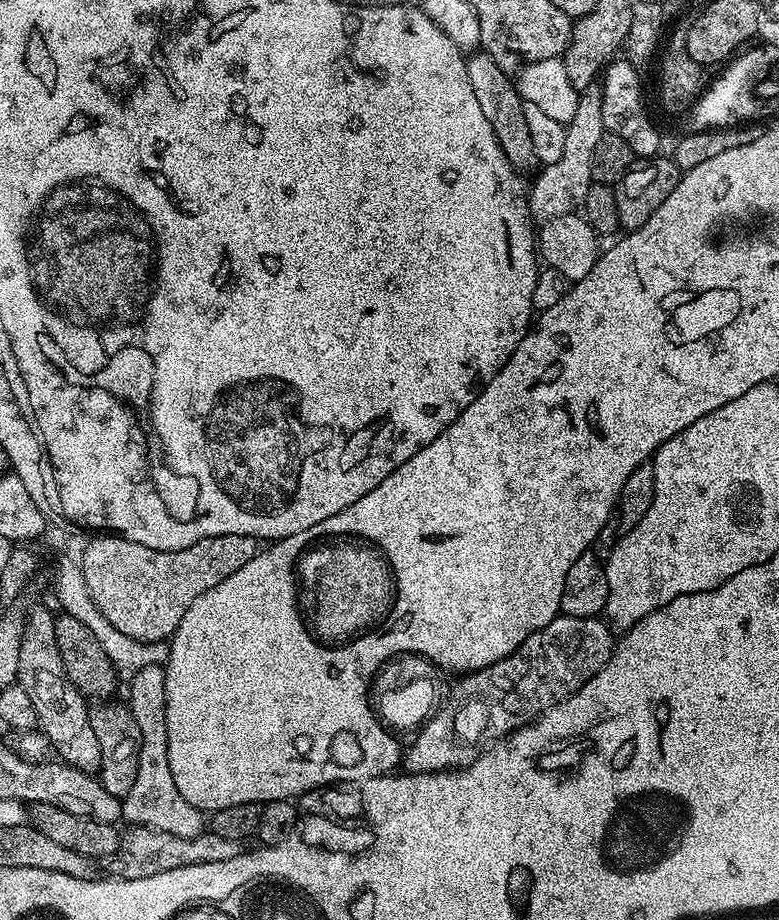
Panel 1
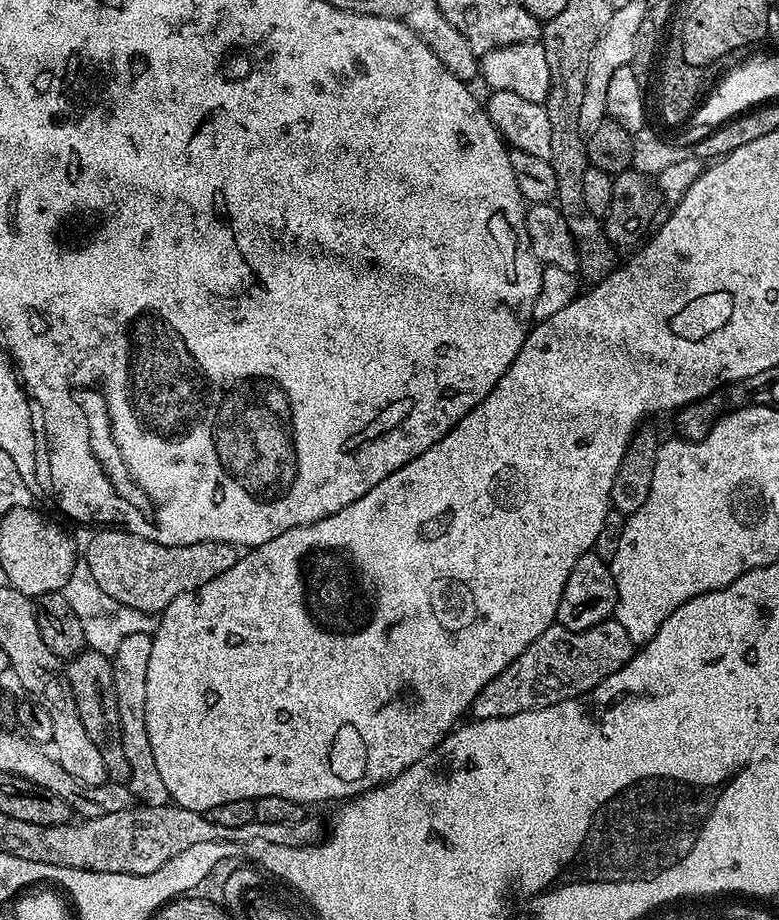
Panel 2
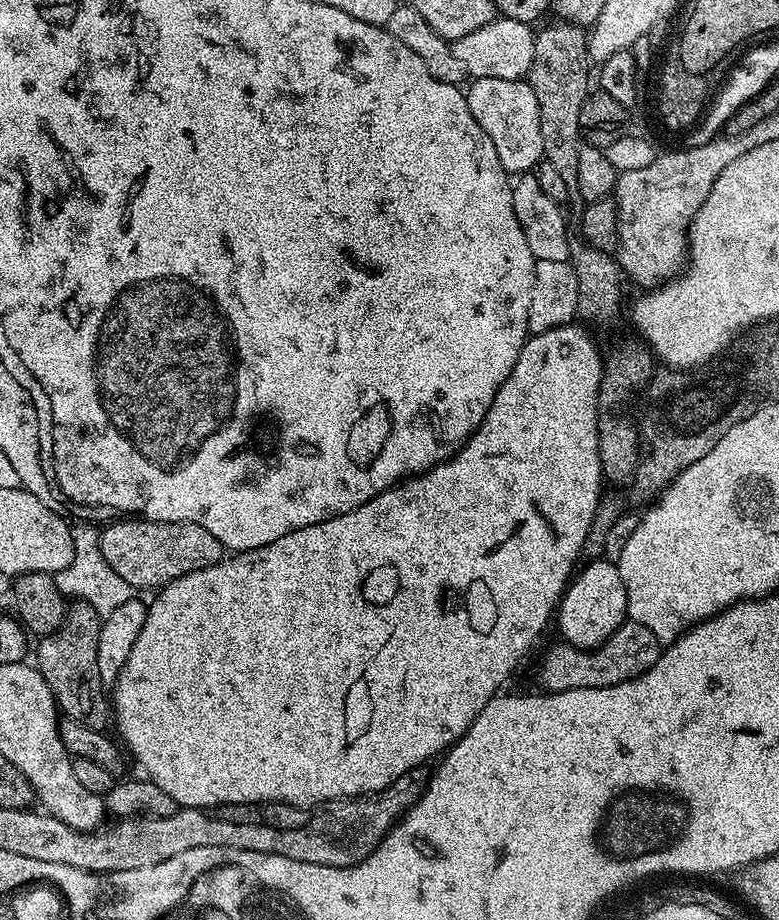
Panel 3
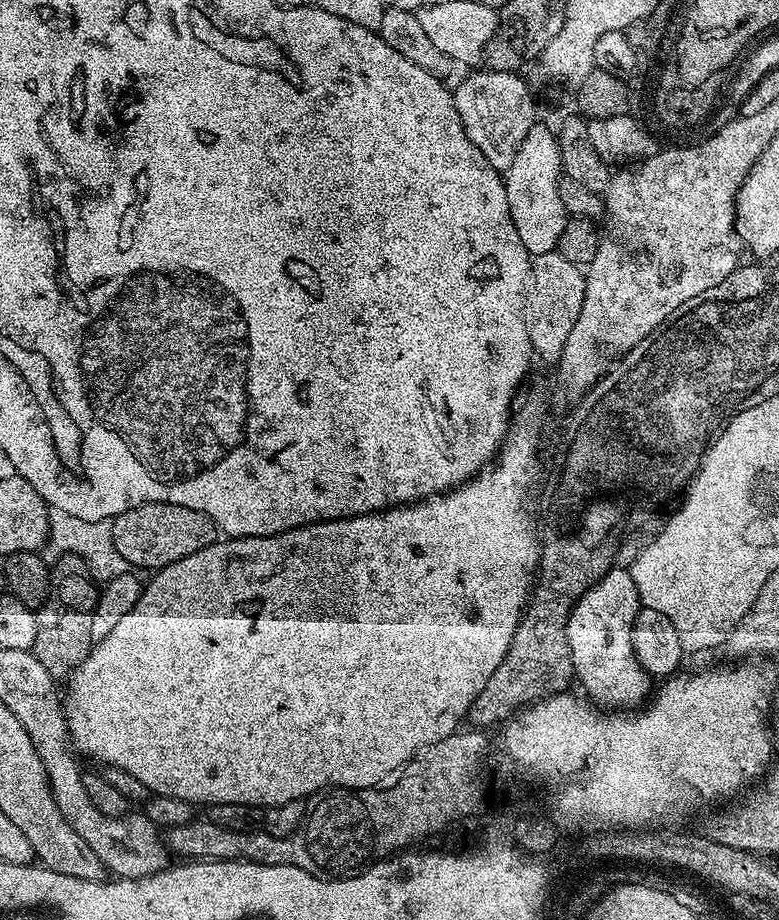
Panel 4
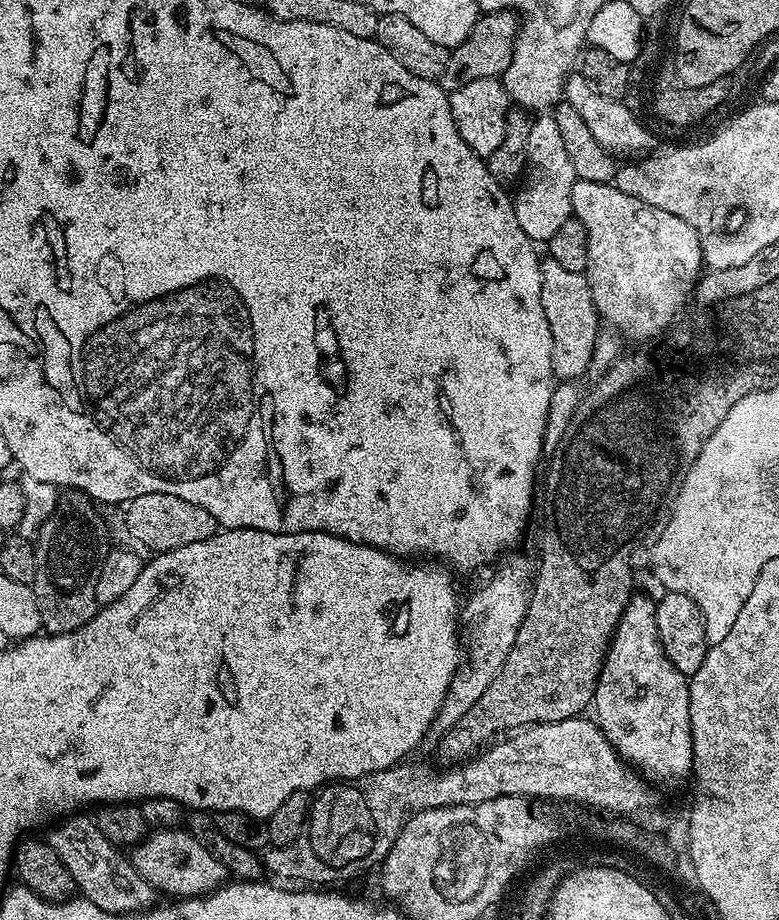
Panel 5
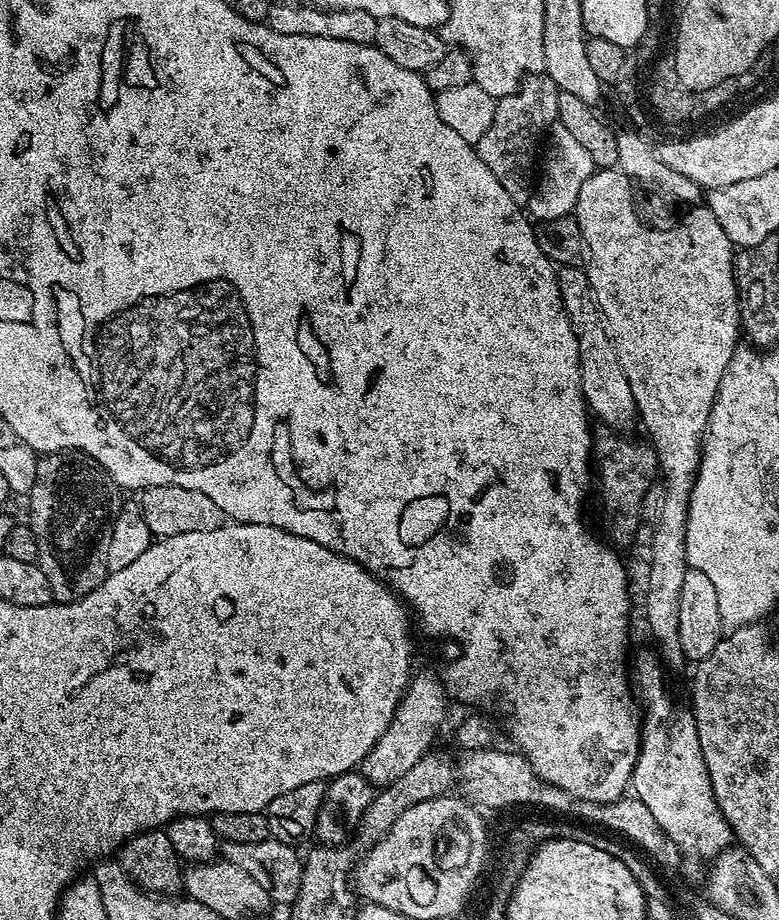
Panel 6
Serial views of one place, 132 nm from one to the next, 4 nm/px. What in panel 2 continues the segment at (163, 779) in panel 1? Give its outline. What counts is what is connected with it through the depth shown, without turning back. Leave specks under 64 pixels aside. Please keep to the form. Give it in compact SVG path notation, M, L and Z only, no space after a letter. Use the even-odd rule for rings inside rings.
M139 632L131 635L130 638L124 638L122 646L118 646L118 650L110 659L114 674L114 690L118 694L118 718L122 730L122 750L126 754L126 762L130 762L130 778L127 782L127 788L141 805L162 806L169 803L168 791L162 783L162 774L158 774L158 766L154 762L154 750L150 750L150 738L146 735L146 666L152 663L151 649L152 636Z

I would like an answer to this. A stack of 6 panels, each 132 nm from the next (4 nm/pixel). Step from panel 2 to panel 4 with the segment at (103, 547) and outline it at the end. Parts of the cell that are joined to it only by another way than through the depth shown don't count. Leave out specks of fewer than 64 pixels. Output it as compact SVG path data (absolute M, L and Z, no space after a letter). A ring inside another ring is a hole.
M177 504L134 506L130 510L114 516L114 523L116 523L116 544L120 544L120 552L124 552L124 556L128 556L128 560L136 560L136 564L152 564L157 570L170 566L170 562L178 562L178 558L186 558L186 554L194 554L198 550L216 543L218 539L216 523L210 518L206 518L206 514Z

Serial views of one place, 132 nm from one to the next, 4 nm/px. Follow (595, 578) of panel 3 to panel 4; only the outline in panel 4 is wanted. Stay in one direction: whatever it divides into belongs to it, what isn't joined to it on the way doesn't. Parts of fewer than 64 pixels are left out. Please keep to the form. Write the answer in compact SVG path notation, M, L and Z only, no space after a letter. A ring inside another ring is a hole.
M613 566L594 587L582 594L568 619L568 641L575 679L584 687L583 695L605 710L636 710L653 695L653 677L638 662L632 641L634 622L641 607L638 586L634 586L631 571L627 567Z

